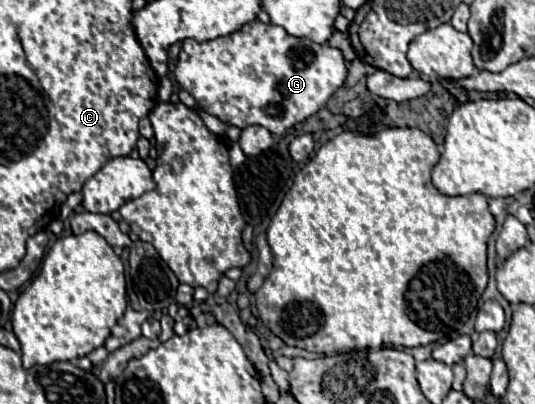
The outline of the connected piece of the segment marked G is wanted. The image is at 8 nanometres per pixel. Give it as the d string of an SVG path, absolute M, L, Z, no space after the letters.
M250 21L232 35L218 37L212 41L198 43L194 39L182 41L182 49L176 65L176 79L182 89L186 89L196 103L210 115L216 115L226 125L242 129L242 125L262 125L270 133L282 135L296 123L302 123L318 109L322 109L328 99L342 87L346 79L346 61L340 49L330 45L314 43L308 37L288 35L282 27L262 21Z

